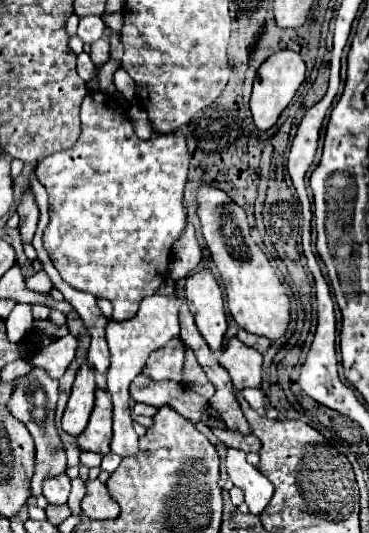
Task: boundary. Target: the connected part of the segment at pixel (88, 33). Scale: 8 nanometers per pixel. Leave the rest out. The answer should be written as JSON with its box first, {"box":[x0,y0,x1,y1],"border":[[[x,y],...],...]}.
{"box":[78,16,104,44],"border":[[[88,16],[88,18],[80,20],[78,38],[84,44],[94,44],[102,36],[102,32],[104,32],[104,22],[100,16]]]}

